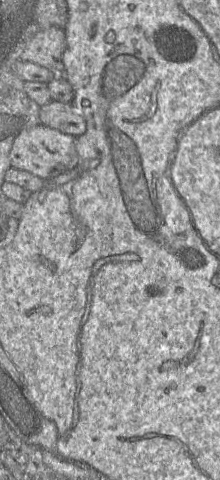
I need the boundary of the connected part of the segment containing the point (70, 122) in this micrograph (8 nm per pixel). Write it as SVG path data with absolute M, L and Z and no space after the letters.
M51 101L40 107L40 123L64 134L79 137L86 131L86 121L71 103Z

